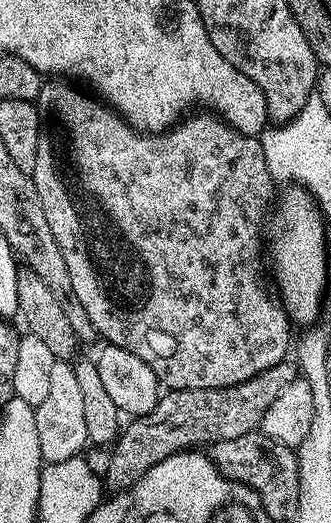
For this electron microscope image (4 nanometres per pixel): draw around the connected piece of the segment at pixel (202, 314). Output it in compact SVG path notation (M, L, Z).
M49 80L46 81L40 90L40 96L37 97L35 103L39 112L40 128L39 128L39 145L38 155L35 158L35 168L31 175L33 183L36 186L36 192L43 203L43 212L46 213L47 224L50 225L51 234L55 237L55 242L59 245L59 250L66 261L67 272L70 273L72 292L83 310L87 312L91 322L95 324L98 335L108 344L119 348L127 348L127 352L135 352L135 356L139 356L139 360L143 360L148 364L157 377L162 387L169 390L206 390L207 388L231 388L235 384L243 384L247 380L251 380L259 372L267 372L267 368L271 368L275 364L286 361L288 352L291 350L291 342L289 346L289 326L291 327L291 319L289 313L282 306L280 297L276 293L269 294L269 290L265 287L265 282L261 279L261 250L263 254L263 242L261 246L261 229L266 229L267 223L271 218L271 207L275 202L275 194L273 198L273 189L275 183L271 176L270 170L267 168L266 157L263 156L263 148L258 137L250 134L243 134L236 130L233 126L223 118L218 118L211 112L197 112L201 114L191 114L183 118L177 123L172 130L159 134L143 134L133 127L129 126L125 119L115 113L112 107L108 107L100 99L89 95L86 91L79 91L76 85L65 80Z

